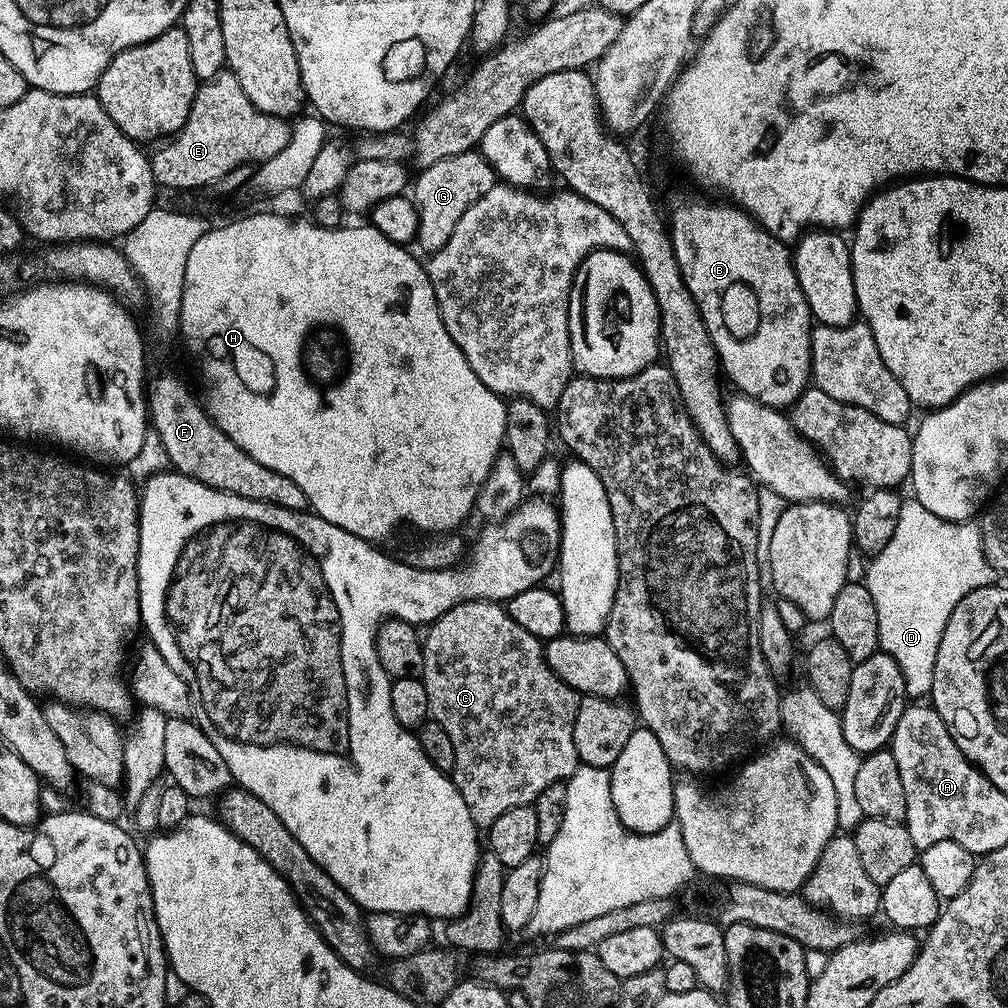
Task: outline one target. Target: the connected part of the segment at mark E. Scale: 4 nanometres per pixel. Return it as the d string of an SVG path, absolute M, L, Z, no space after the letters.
M222 70L218 74L214 74L214 78L203 81L196 89L196 97L190 106L190 114L186 118L186 122L180 127L179 132L175 136L165 139L159 145L160 149L155 153L151 153L150 159L152 162L152 172L156 175L157 185L168 188L202 188L206 185L212 186L216 180L223 177L224 174L234 170L235 167L242 166L243 163L259 162L261 160L269 160L278 154L278 150L282 150L282 146L286 146L286 142L292 133L289 121L282 116L271 116L262 110L258 110L258 106L254 106L254 102L250 102L250 98L246 98L246 90L242 90L242 86L238 86L238 78L234 78L234 74L227 70Z

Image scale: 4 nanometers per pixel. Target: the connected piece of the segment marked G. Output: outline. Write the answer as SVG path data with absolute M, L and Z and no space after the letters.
M476 150L454 154L454 158L442 159L441 162L436 162L423 169L419 175L420 177L417 180L415 177L414 180L414 188L416 184L414 207L420 223L416 231L415 243L420 244L424 254L431 254L442 250L442 246L446 246L446 242L450 242L450 234L454 234L454 226L458 226L458 218L462 218L462 214L466 214L466 210L470 210L470 206L474 206L474 202L478 202L478 198L482 198L482 194L486 194L486 190L490 190L498 183L498 177L495 170L486 162L486 158Z

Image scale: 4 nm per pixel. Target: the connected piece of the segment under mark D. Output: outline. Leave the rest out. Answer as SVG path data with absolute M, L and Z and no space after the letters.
M908 498L901 503L900 513L898 514L898 526L894 526L894 538L890 538L890 542L886 542L884 549L878 555L871 557L868 568L868 577L866 583L870 590L870 598L874 598L874 606L878 610L878 634L880 635L880 648L887 652L891 658L895 671L900 671L900 676L904 679L904 692L908 698L924 698L929 695L934 686L934 666L938 658L938 646L942 642L942 634L946 630L946 622L950 622L950 614L954 614L954 606L958 606L958 602L962 602L962 598L966 598L966 594L970 594L979 588L987 588L988 585L997 583L998 574L990 566L990 562L986 562L986 554L982 550L982 542L980 541L980 530L975 523L957 522L954 520L943 520L934 514L930 514L930 510L926 510L926 506L922 506L914 498Z

